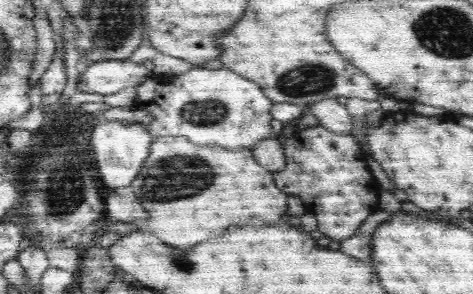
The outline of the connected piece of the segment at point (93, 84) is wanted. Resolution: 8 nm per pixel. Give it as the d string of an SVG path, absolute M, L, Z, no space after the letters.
M112 60L103 62L94 62L88 66L79 79L85 79L89 95L101 93L110 95L118 93L125 87L136 87L144 83L152 75L152 70L148 70L140 63L131 60Z

